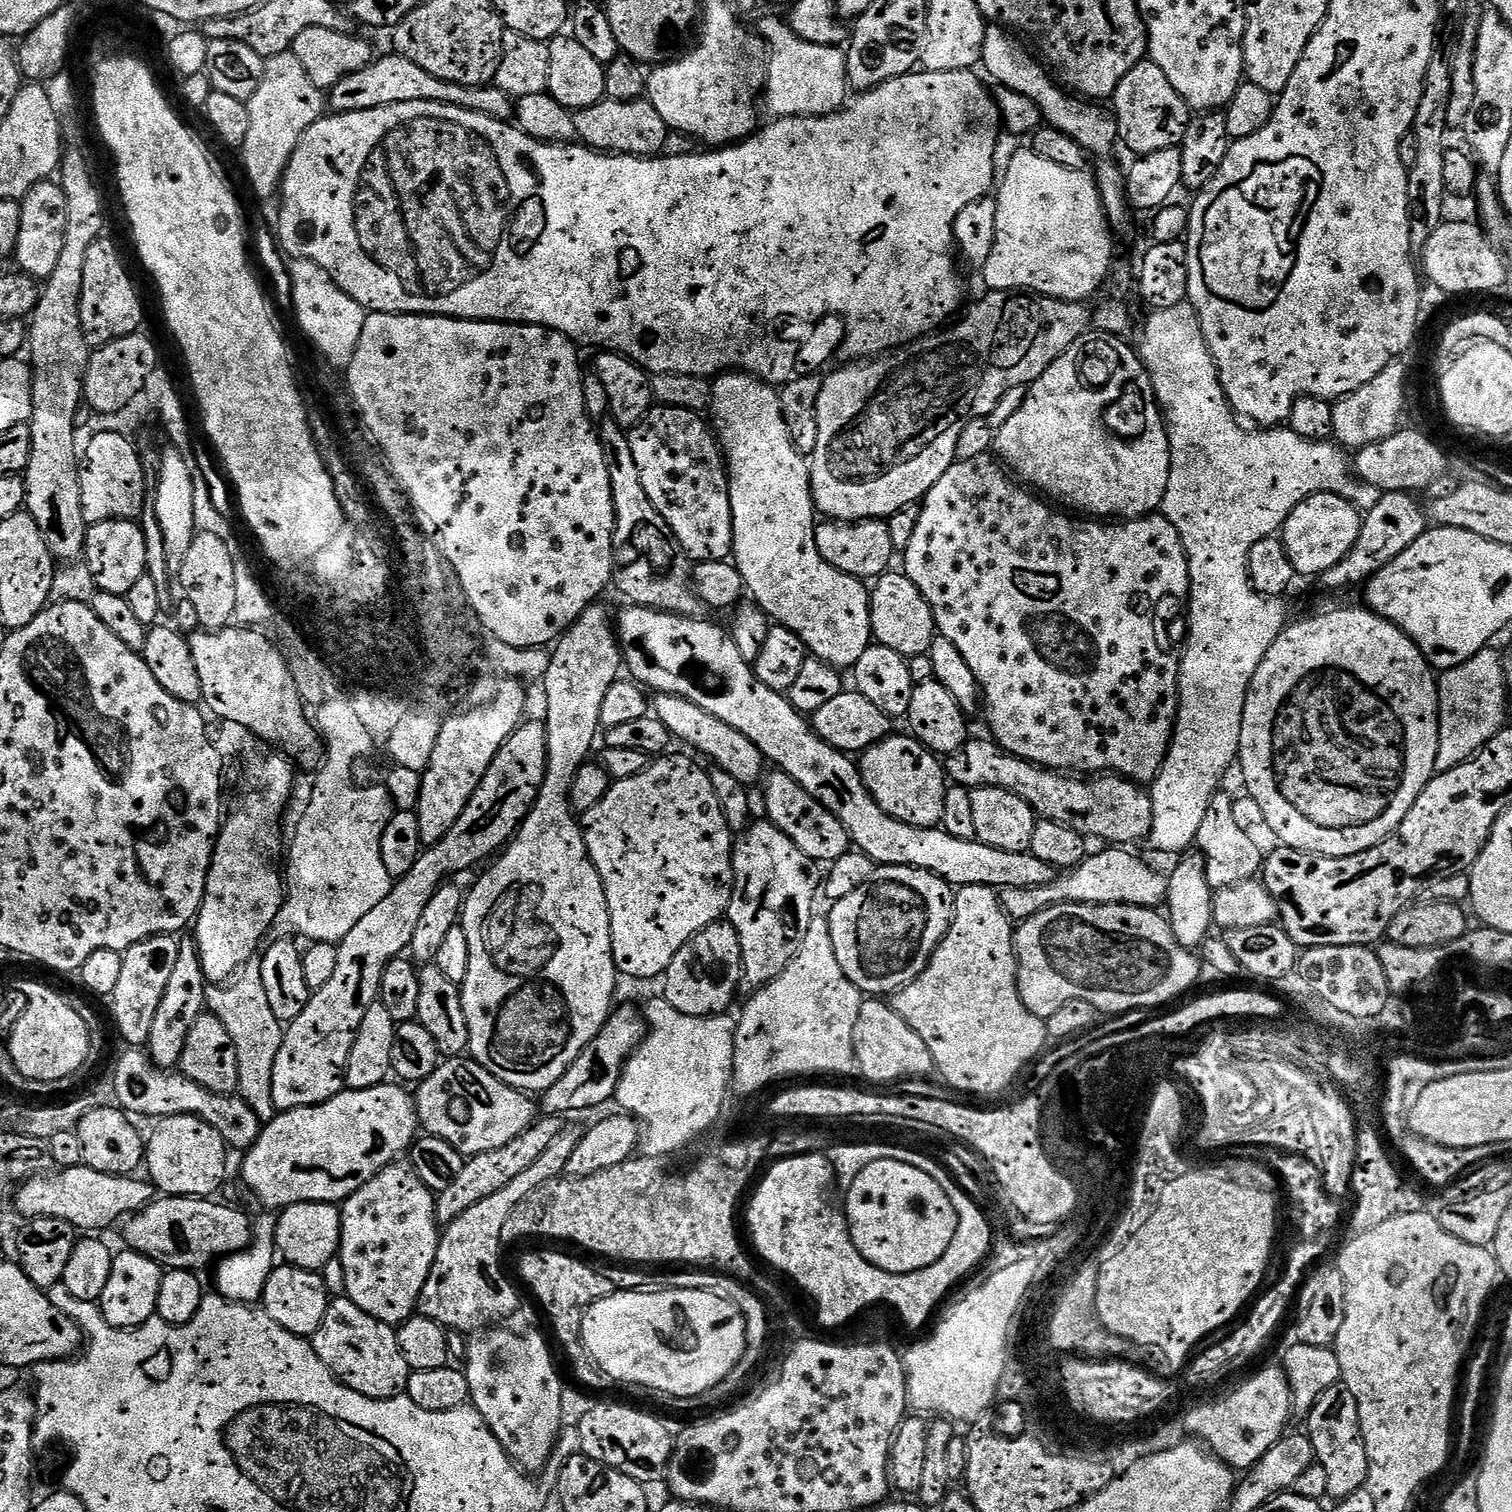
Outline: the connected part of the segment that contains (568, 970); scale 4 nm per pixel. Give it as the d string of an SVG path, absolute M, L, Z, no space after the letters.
M600 602L590 605L569 626L568 631L559 640L555 641L554 647L551 649L549 669L546 670L542 681L544 704L548 707L548 720L546 719L548 761L546 762L544 781L540 787L540 793L537 794L536 800L532 803L532 807L529 808L523 822L520 823L520 827L516 829L515 836L503 849L499 859L495 861L497 864L489 872L482 873L480 881L472 889L467 889L462 909L462 927L466 930L466 942L470 942L470 970L466 970L466 978L460 990L462 1010L466 1014L466 1026L469 1027L467 1051L470 1053L471 1059L477 1060L482 1067L490 1070L490 1074L497 1076L503 1084L508 1084L510 1087L520 1089L527 1094L543 1094L547 1088L554 1086L554 1082L558 1082L558 1078L562 1078L562 1074L575 1062L578 1054L582 1054L584 1047L600 1033L602 1026L608 1021L609 1015L614 1008L612 995L616 992L618 973L616 963L612 957L612 935L610 934L608 903L602 886L602 878L598 874L598 870L593 866L592 859L588 857L588 847L584 841L584 829L581 821L578 819L577 813L573 812L572 804L568 800L570 786L574 782L574 774L578 774L580 767L589 763L591 756L588 755L592 752L592 743L598 740L598 733L601 731L602 698L606 698L606 690L610 690L610 686L622 672L622 653L620 642L616 638L614 616L613 613L608 613L602 605L603 603Z

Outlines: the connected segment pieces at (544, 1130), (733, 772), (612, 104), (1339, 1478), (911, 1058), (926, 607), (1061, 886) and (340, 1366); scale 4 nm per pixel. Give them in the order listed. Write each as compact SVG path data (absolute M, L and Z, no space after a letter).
M545 1115L530 1125L524 1133L518 1134L506 1146L469 1157L465 1161L462 1172L458 1174L457 1178L454 1178L454 1182L446 1190L437 1193L437 1223L442 1226L448 1225L454 1218L460 1217L462 1213L477 1205L483 1198L488 1198L491 1194L502 1190L507 1183L518 1178L518 1174L522 1174L522 1170L530 1170L531 1164L538 1162L538 1158L542 1158L546 1146L550 1146L550 1142L554 1142L554 1138L558 1138L565 1127L565 1121L561 1117Z
M663 694L655 697L654 715L668 727L668 731L677 741L689 744L693 748L691 749L693 753L701 752L706 759L713 760L711 763L726 774L730 774L730 778L738 778L738 782L745 786L761 783L766 772L764 755L754 742L750 742L750 738L746 738L746 734L738 734L734 726L726 726L726 722L714 718L714 714L706 714L702 706L694 706L694 702L686 698Z
M605 98L594 106L575 109L572 117L579 143L595 151L617 156L655 156L663 153L664 143L670 131L662 114L654 110L654 106L647 98L630 102Z
M1343 1383L1330 1386L1330 1390L1318 1398L1308 1413L1306 1423L1306 1434L1316 1451L1316 1463L1322 1466L1322 1470L1326 1470L1328 1476L1328 1496L1339 1502L1354 1494L1354 1490L1365 1487L1368 1483L1368 1459L1360 1433L1358 1402L1354 1402L1354 1394L1350 1394Z
M868 998L858 1011L854 1025L854 1054L858 1072L872 1084L888 1084L891 1080L916 1080L919 1076L933 1075L936 1063L930 1054L930 1046L918 1038L918 1034L892 1009L891 1003L880 998Z
M889 570L883 576L879 576L871 585L868 601L870 602L872 639L875 643L886 646L906 658L923 656L927 653L932 644L932 639L938 634L932 607L926 602L926 598L922 598L922 590L918 590L918 586L914 586L914 582L910 582L910 578L905 576L903 571Z
M1104 846L1101 852L1085 855L1084 860L1074 867L1061 871L1046 886L1006 886L999 889L1000 905L1009 920L1019 922L1059 904L1133 904L1139 908L1159 909L1167 898L1168 882L1163 872L1155 872L1140 856L1124 846Z
M333 1299L326 1310L326 1318L322 1318L322 1326L318 1326L310 1339L318 1358L322 1358L350 1390L358 1390L358 1394L366 1394L366 1398L389 1400L407 1389L410 1369L406 1358L402 1358L396 1328L366 1314L354 1301Z

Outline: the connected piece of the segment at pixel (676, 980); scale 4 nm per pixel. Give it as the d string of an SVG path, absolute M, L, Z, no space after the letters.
M717 922L694 934L684 943L682 950L674 954L674 962L670 962L662 977L662 996L682 1014L718 1016L729 1011L736 991L742 988L743 979L742 946L738 934L732 924Z

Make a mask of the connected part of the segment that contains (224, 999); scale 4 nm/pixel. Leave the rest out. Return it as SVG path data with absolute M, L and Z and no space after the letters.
M245 967L235 978L209 987L206 1008L219 1018L226 1030L230 1030L230 1038L234 1038L234 1050L238 1050L238 1095L262 1122L273 1120L277 1113L274 1106L274 1058L278 1058L284 1028L281 1021L274 1018L274 1010L268 1008L266 986L262 986L259 967Z

